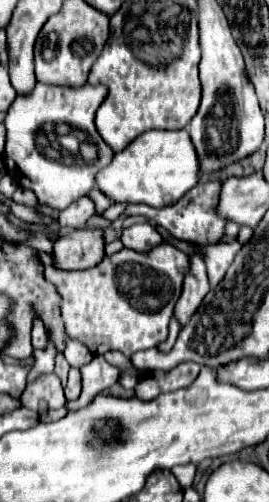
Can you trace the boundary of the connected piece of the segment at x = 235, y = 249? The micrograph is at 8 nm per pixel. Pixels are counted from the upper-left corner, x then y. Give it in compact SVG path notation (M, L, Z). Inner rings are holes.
M158 226L157 231L161 234L163 240L176 248L194 254L202 254L204 262L208 266L208 278L212 284L220 282L226 274L226 270L230 268L234 256L240 252L242 244L238 240L230 240L230 242L220 242L216 246L200 246L200 244L192 244L192 242L184 242L172 236L163 227Z

